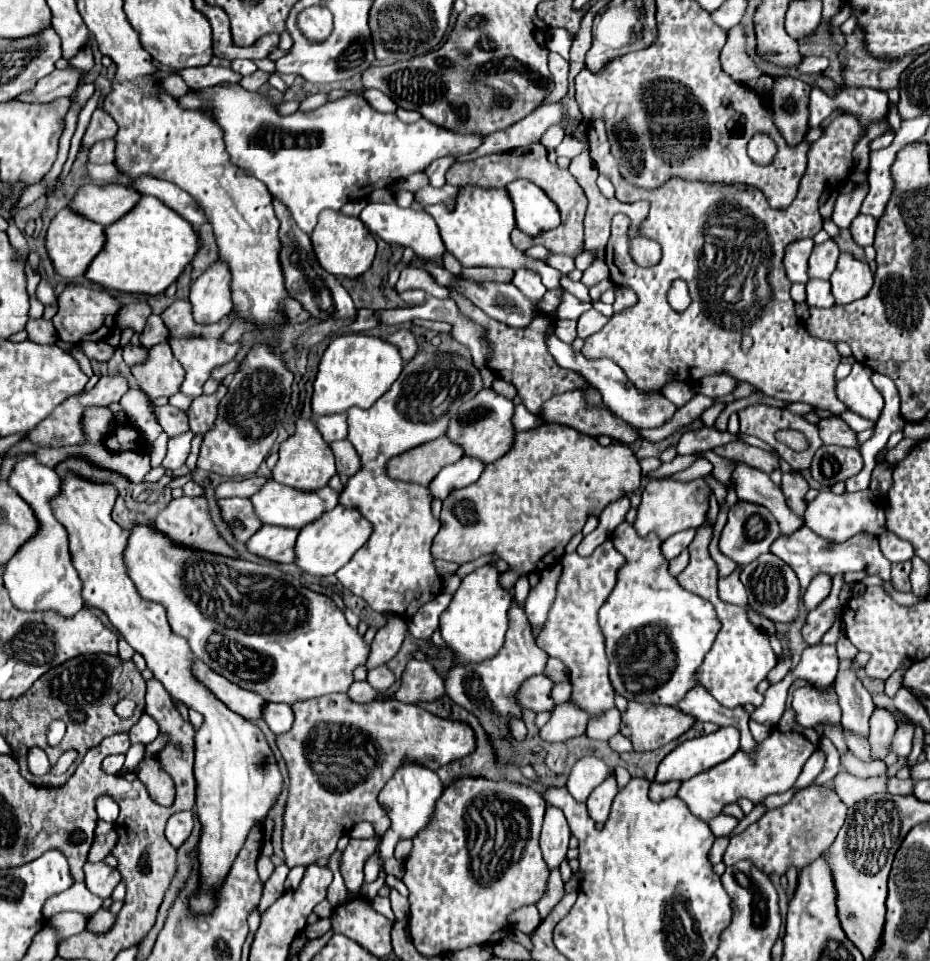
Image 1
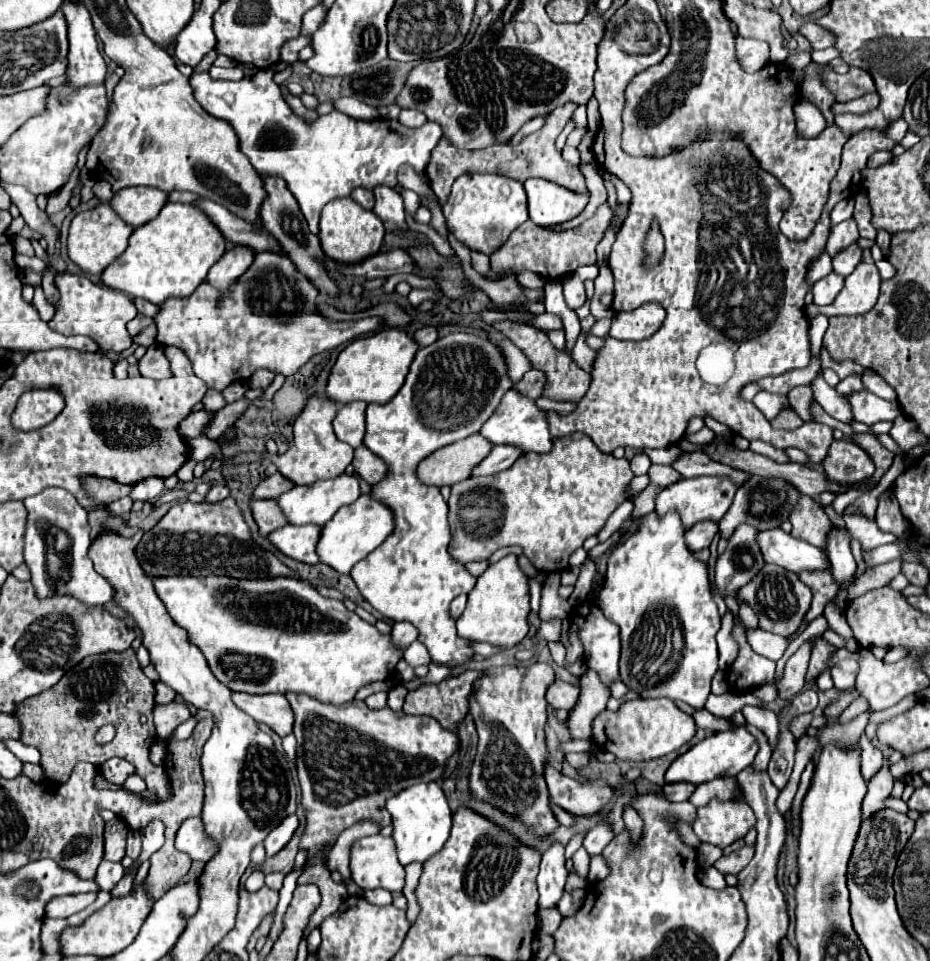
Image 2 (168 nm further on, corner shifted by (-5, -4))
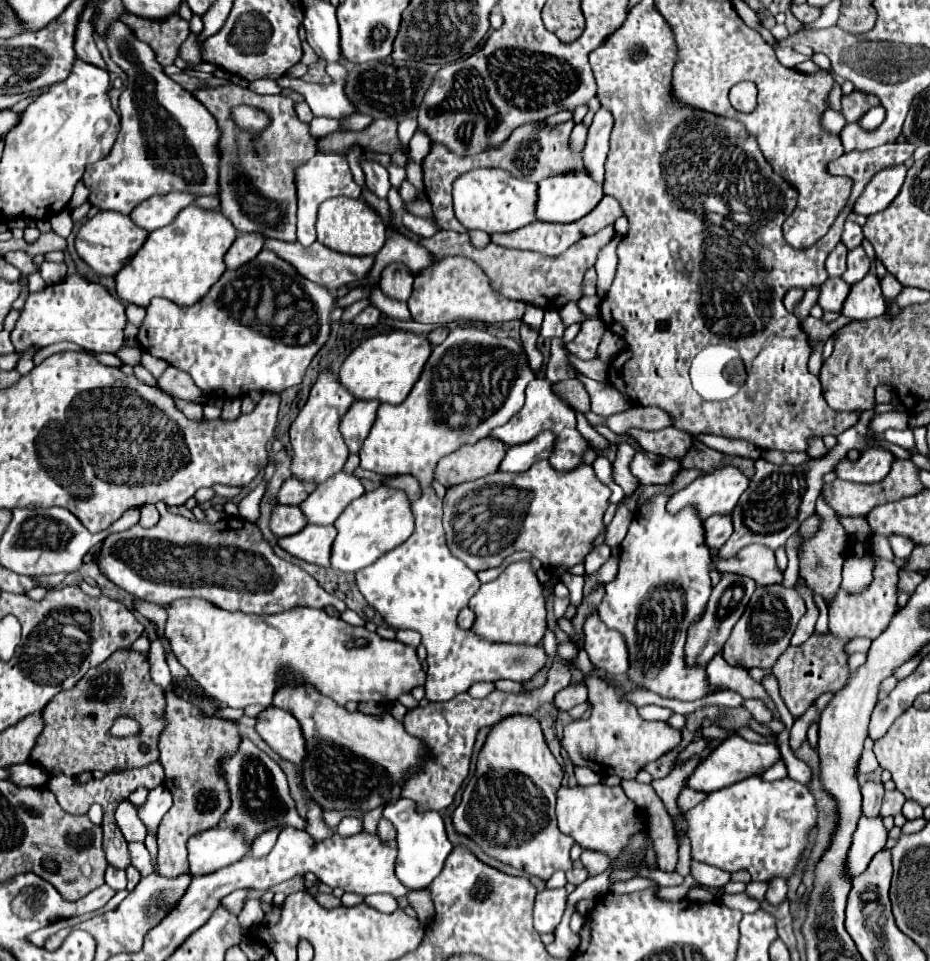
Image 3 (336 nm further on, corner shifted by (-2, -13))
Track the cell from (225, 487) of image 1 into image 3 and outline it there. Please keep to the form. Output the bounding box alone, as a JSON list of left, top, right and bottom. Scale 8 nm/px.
[278,477,316,505]

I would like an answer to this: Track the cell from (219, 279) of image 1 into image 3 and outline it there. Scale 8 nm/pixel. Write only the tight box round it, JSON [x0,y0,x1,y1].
[226,233,264,269]

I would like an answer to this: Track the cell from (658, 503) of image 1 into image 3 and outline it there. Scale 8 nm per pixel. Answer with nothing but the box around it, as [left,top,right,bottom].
[666,467,748,519]

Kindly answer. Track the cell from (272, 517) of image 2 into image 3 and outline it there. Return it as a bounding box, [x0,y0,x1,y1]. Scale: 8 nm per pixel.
[270,505,306,537]

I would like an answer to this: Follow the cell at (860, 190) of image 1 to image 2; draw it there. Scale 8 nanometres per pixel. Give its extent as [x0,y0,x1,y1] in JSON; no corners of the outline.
[827,218,859,258]

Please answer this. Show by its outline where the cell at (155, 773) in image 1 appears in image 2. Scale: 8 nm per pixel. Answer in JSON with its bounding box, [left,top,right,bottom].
[15,648,171,800]

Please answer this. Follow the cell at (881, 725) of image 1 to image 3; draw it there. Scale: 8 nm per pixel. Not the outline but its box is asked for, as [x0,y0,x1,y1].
[846,815,888,877]

